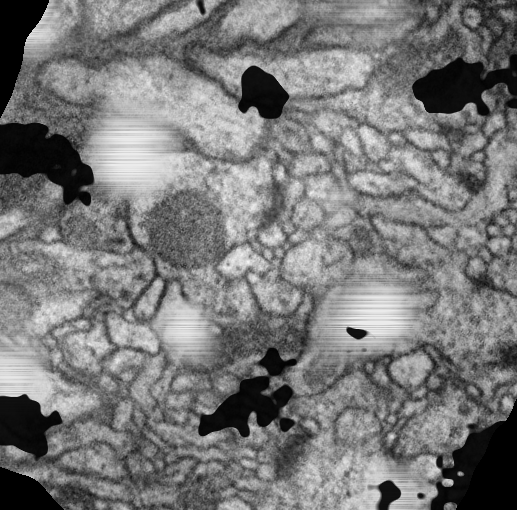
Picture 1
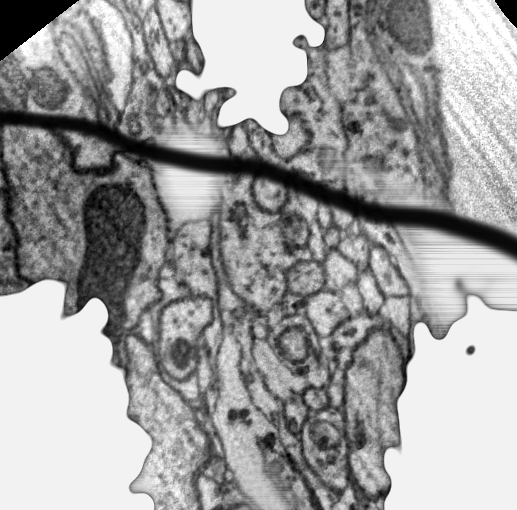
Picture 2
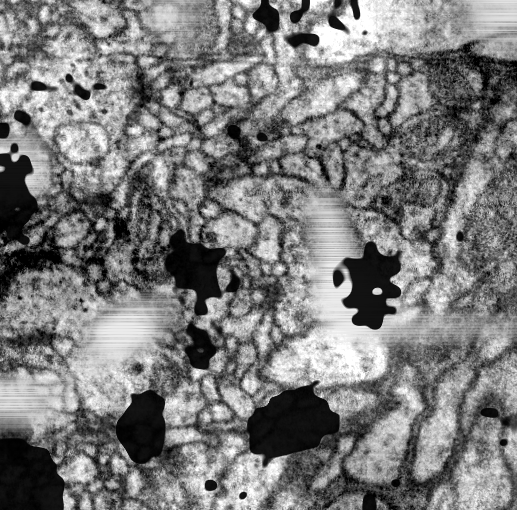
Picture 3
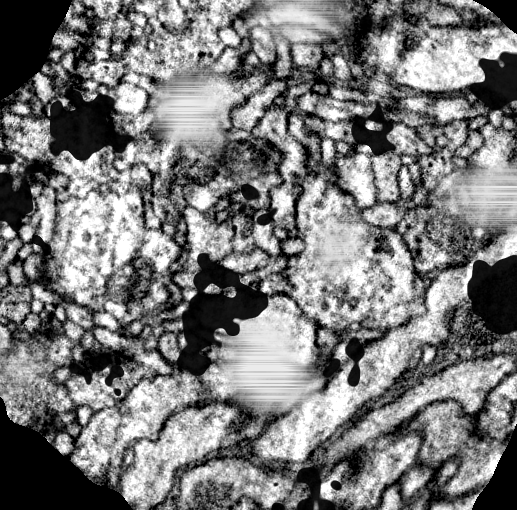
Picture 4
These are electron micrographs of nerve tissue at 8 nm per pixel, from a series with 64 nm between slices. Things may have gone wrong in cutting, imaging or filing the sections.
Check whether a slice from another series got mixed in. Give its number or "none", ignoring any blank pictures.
2

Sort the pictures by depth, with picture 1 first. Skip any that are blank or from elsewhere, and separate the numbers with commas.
1, 3, 4

